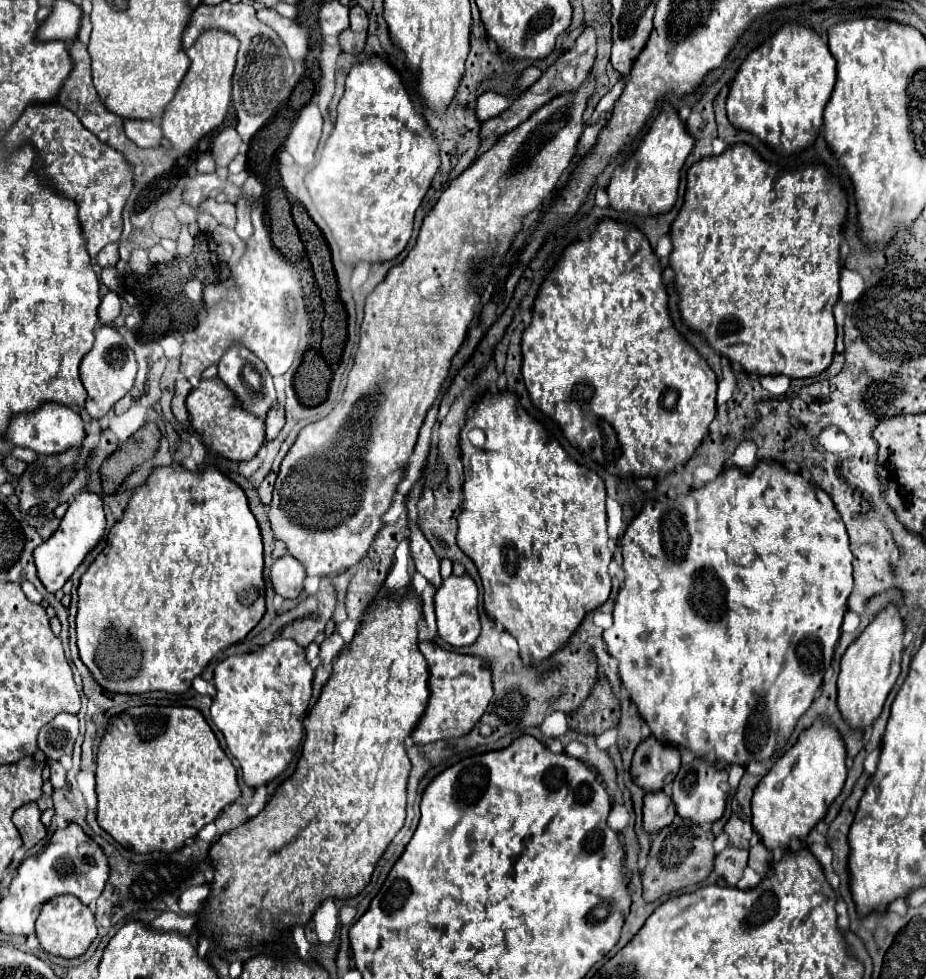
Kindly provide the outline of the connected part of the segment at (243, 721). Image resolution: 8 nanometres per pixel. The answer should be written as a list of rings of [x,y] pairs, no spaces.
[[[274,639],[262,649],[244,655],[230,655],[214,669],[216,695],[210,707],[212,723],[222,731],[228,751],[240,761],[242,779],[248,787],[260,787],[278,777],[294,759],[304,739],[304,715],[312,697],[312,667],[306,661],[304,649],[292,639]]]

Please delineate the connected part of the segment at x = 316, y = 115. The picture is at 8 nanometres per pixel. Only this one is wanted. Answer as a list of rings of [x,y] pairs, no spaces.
[[[310,101],[298,113],[284,147],[298,165],[306,167],[314,161],[314,151],[318,147],[320,135],[322,135],[322,113],[318,105]]]

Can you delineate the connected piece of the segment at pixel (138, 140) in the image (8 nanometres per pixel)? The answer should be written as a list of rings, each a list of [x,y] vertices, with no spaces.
[[[124,121],[124,129],[128,139],[132,139],[142,149],[152,149],[162,145],[162,129],[154,121]]]

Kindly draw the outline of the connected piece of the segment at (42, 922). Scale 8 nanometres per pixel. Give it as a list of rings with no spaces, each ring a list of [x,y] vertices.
[[[74,895],[52,897],[48,903],[44,903],[44,907],[36,919],[36,935],[46,953],[58,955],[64,959],[80,957],[96,937],[94,913],[84,903],[80,903],[80,899],[76,899]]]

